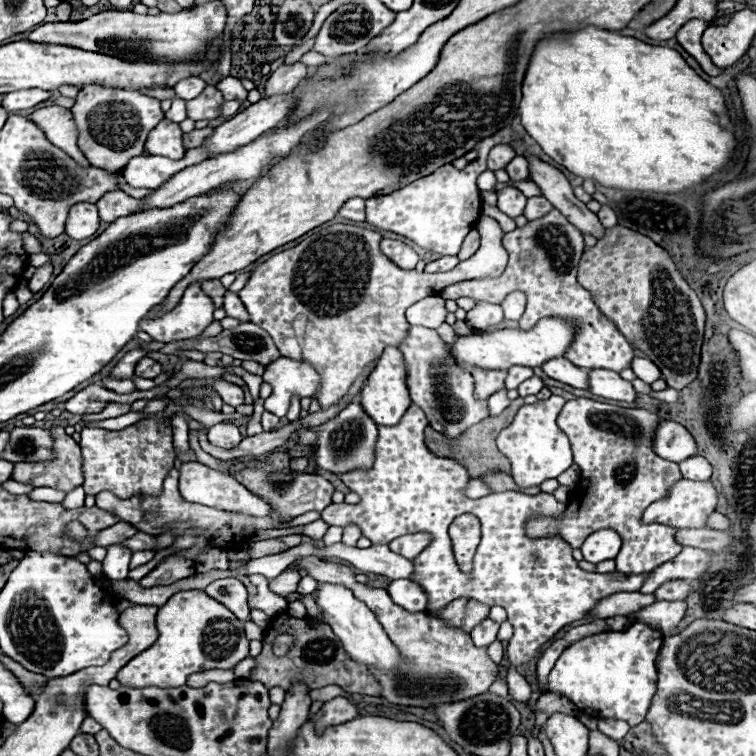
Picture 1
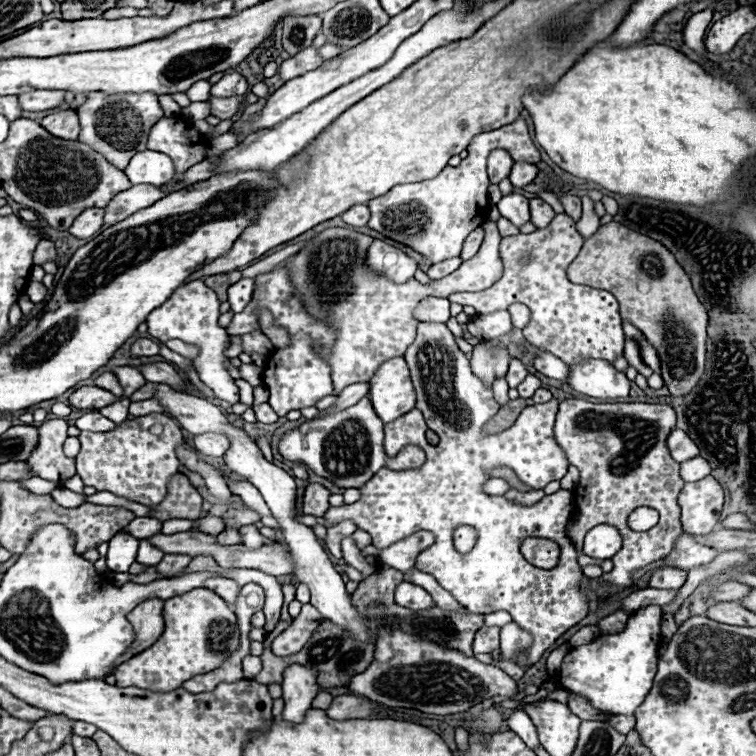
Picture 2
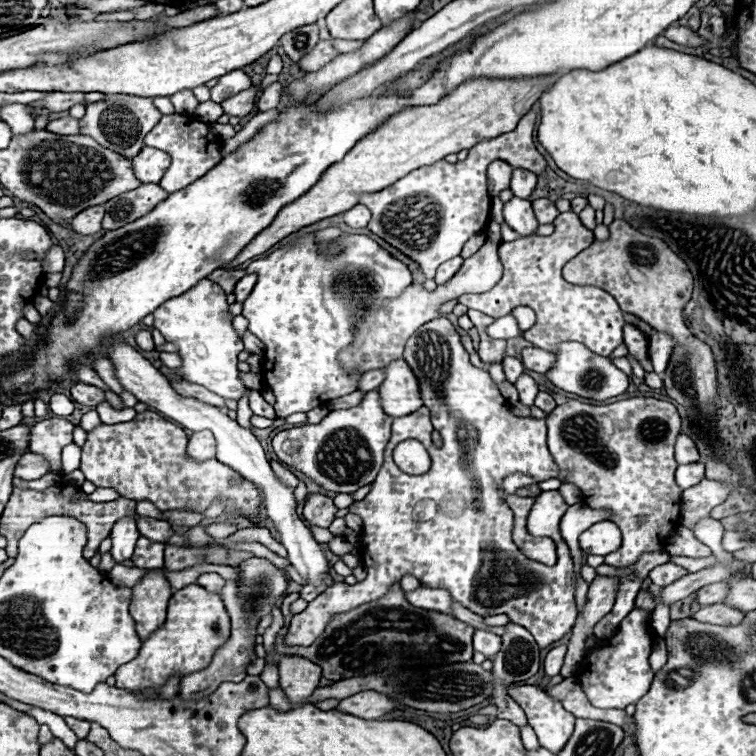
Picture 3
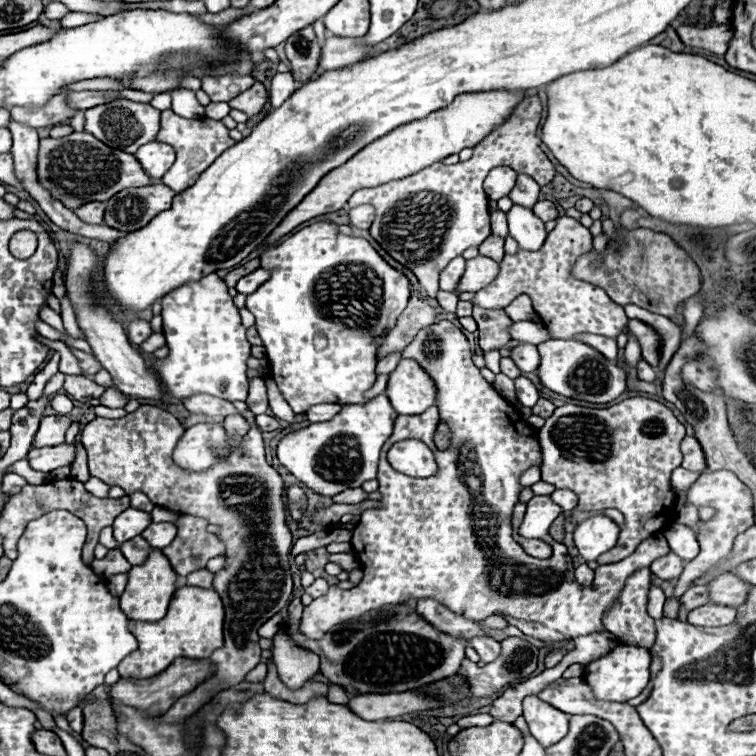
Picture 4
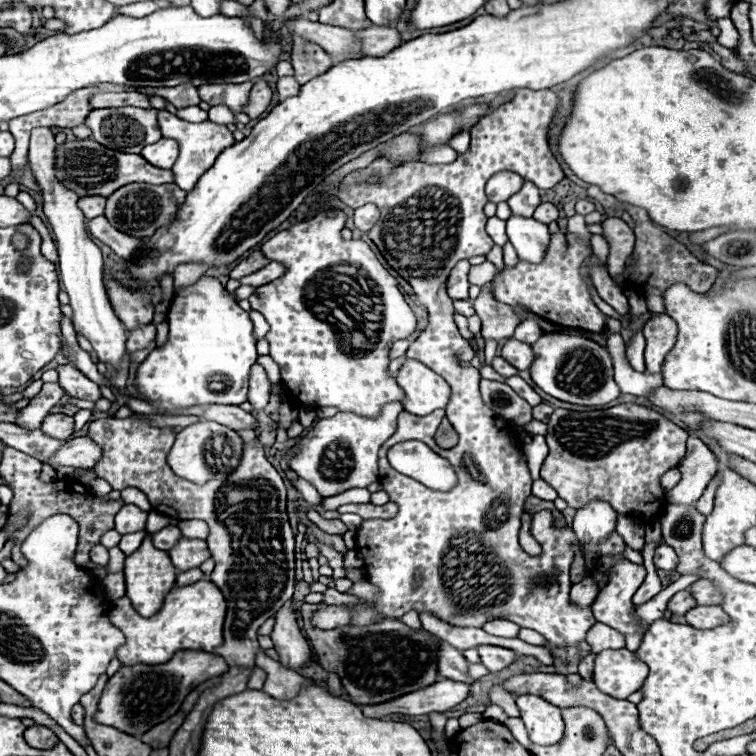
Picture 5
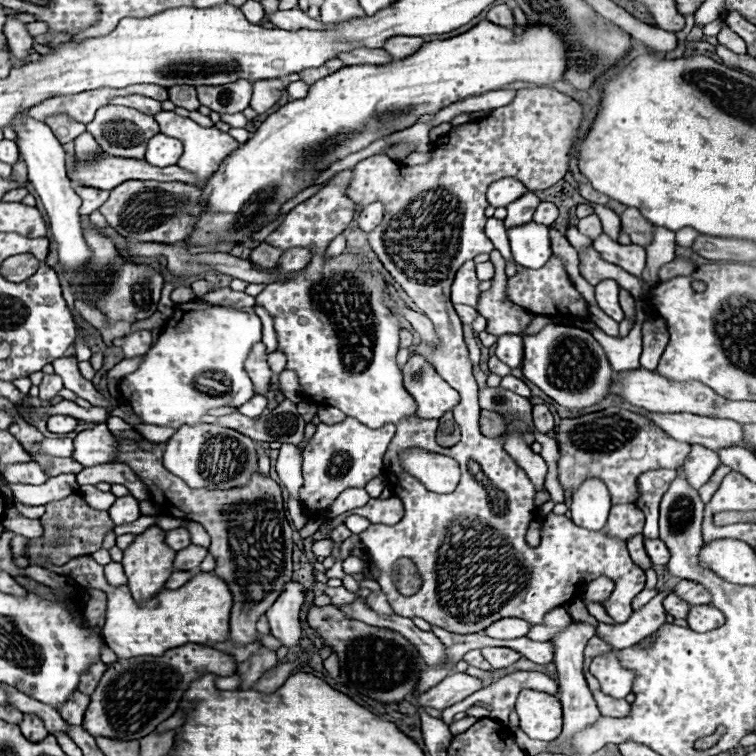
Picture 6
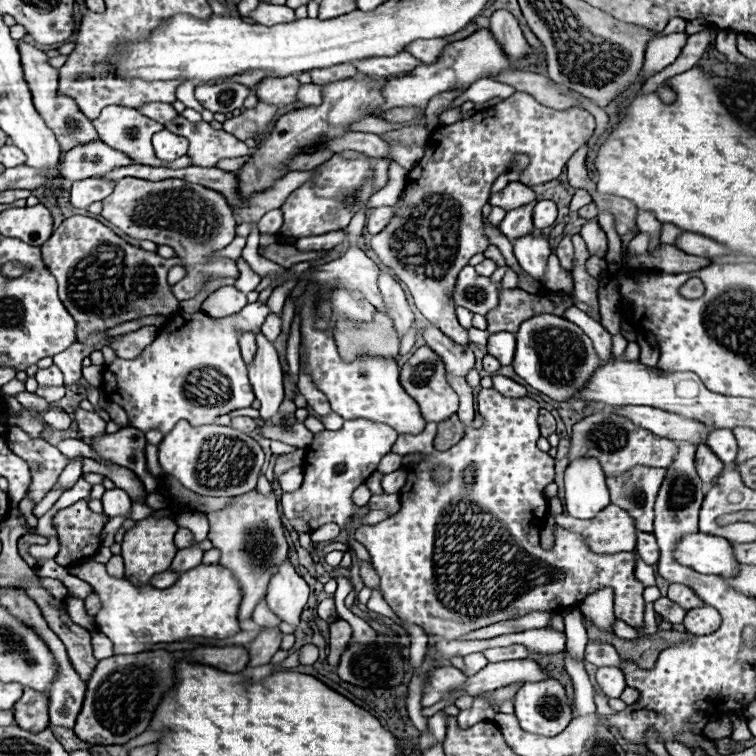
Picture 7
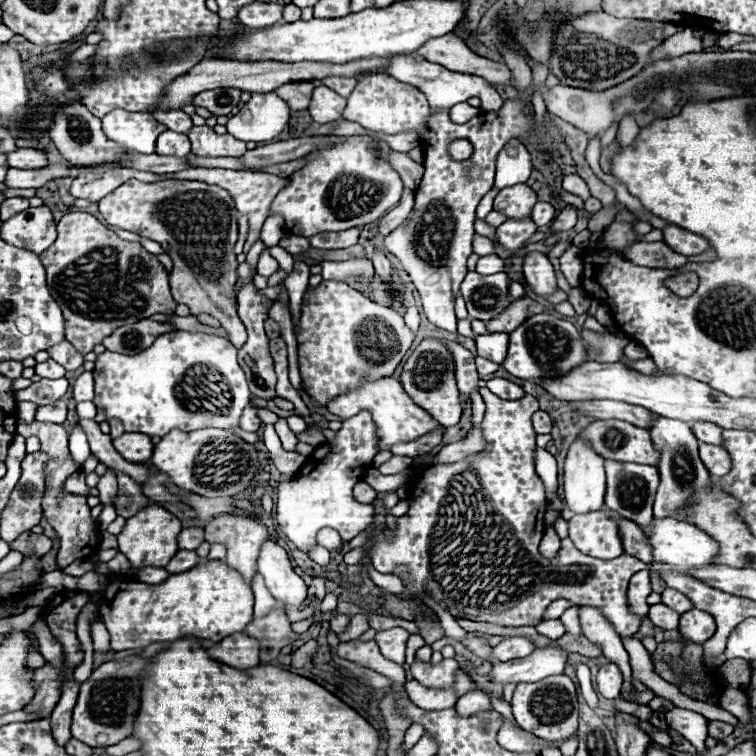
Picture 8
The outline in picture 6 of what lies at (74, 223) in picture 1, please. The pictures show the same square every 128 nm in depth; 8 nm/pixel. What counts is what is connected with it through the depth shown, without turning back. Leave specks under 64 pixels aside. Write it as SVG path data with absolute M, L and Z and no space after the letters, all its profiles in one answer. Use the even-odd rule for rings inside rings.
M74 184L74 190L82 200L82 206L80 206L82 216L90 216L96 208L100 208L108 200L108 194L110 194L108 190L92 190L90 186L80 186L80 184Z

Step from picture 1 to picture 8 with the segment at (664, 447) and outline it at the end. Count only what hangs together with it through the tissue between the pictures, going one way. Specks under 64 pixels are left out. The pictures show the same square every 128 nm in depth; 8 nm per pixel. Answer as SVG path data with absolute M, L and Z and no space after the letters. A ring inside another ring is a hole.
M700 442L700 458L712 476L720 478L732 470L732 458L722 446Z

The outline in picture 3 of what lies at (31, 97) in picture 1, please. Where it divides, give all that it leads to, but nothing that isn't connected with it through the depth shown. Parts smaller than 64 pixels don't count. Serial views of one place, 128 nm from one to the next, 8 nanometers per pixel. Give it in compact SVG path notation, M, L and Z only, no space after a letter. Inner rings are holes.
M51 92L44 100L32 102L32 104L42 104L52 112L66 112L74 104L86 104L86 98L83 92Z

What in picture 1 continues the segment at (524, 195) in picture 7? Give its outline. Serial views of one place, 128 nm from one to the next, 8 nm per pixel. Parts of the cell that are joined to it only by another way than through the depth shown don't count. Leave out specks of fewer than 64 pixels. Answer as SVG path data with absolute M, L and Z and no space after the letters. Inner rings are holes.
M494 146L488 154L488 170L496 172L496 170L502 170L508 166L508 162L516 156L516 152L510 148L510 146Z

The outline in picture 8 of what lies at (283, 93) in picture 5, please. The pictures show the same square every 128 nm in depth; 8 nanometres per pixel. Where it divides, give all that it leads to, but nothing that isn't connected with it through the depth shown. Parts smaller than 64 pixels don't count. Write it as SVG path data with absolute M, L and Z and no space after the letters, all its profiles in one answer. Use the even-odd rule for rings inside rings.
M318 86L312 92L312 102L310 102L310 116L318 124L328 124L332 120L342 118L342 112L346 108L346 98L340 98L334 90L328 90L326 86Z

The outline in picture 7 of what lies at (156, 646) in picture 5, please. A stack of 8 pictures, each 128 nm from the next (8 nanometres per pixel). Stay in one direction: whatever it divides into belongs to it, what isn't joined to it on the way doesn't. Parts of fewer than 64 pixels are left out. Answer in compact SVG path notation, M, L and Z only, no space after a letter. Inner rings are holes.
M94 560L80 562L80 564L76 564L76 566L68 566L68 572L74 574L74 576L78 576L80 580L88 582L88 584L94 588L94 592L100 596L100 600L102 600L102 596L104 596L104 610L102 610L102 606L100 606L100 612L96 614L94 622L96 622L98 630L104 632L104 634L114 642L114 654L138 654L138 652L148 650L148 648L154 646L154 644L160 644L160 642L178 642L178 640L192 638L192 636L204 636L204 638L230 638L230 636L234 636L234 634L238 634L238 632L242 630L242 628L240 628L240 622L238 622L238 610L240 610L240 602L242 602L242 586L236 582L234 574L232 574L228 568L220 566L220 564L202 564L202 566L196 566L196 570L188 570L188 574L180 574L178 580L176 580L176 586L170 586L168 590L156 590L154 586L132 586L132 584L130 584L128 580L124 580L124 578L114 578L114 576L110 576L110 574L106 572L104 564L98 564L98 562L94 562Z

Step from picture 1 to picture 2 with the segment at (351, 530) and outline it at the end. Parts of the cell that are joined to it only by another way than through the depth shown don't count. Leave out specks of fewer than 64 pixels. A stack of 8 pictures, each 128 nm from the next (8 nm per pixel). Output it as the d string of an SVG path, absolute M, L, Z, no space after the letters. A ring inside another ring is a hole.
M344 538L344 540L342 540L342 552L344 552L346 564L348 564L348 566L354 566L356 570L360 570L360 572L362 572L362 578L368 578L370 574L376 572L376 568L368 566L366 558L360 554L360 550L356 548L356 544L354 544L352 538Z

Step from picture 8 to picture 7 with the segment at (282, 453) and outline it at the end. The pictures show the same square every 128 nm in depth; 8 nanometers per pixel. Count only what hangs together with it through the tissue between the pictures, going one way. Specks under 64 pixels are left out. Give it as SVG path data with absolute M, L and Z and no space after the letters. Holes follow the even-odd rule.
M260 330L256 332L256 344L258 350L254 360L248 364L248 376L256 398L262 402L260 416L264 422L268 422L278 412L278 406L284 398L282 370L280 370L276 348L272 346L272 342L264 338Z

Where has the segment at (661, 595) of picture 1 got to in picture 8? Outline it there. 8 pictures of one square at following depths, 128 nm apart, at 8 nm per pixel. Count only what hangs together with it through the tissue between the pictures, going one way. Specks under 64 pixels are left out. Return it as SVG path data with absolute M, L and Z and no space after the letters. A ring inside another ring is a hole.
M616 518L616 522L618 522L618 534L622 538L624 554L630 554L630 556L650 564L652 552L650 552L650 546L648 546L640 526L636 526L634 522L628 522L626 518Z

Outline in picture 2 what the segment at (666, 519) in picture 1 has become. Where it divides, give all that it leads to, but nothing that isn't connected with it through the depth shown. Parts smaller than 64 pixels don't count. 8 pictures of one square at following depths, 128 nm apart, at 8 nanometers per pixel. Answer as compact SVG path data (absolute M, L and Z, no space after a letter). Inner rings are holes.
M708 476L700 482L690 482L682 488L678 504L684 518L716 518L716 512L722 510L724 502L722 486L716 478ZM706 502L706 504L704 504ZM636 508L628 518L632 530L650 530L652 526L656 526L656 522L658 522L658 512L652 508Z

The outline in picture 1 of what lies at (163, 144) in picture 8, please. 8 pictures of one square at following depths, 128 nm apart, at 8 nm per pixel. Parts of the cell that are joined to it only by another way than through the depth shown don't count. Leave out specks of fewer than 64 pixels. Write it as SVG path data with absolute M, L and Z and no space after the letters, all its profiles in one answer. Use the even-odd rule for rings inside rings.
M192 148L182 160L170 160L166 156L134 156L122 170L124 180L132 188L158 188L180 170L200 164L208 158L208 150Z

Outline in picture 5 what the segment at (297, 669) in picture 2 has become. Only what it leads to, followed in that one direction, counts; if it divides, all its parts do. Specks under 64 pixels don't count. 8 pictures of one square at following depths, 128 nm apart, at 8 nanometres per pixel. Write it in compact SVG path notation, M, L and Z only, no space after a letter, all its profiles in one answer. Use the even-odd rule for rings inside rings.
M288 600L274 616L276 624L270 634L274 640L274 650L280 654L280 664L288 668L300 668L312 660L308 642L300 634L294 600Z

